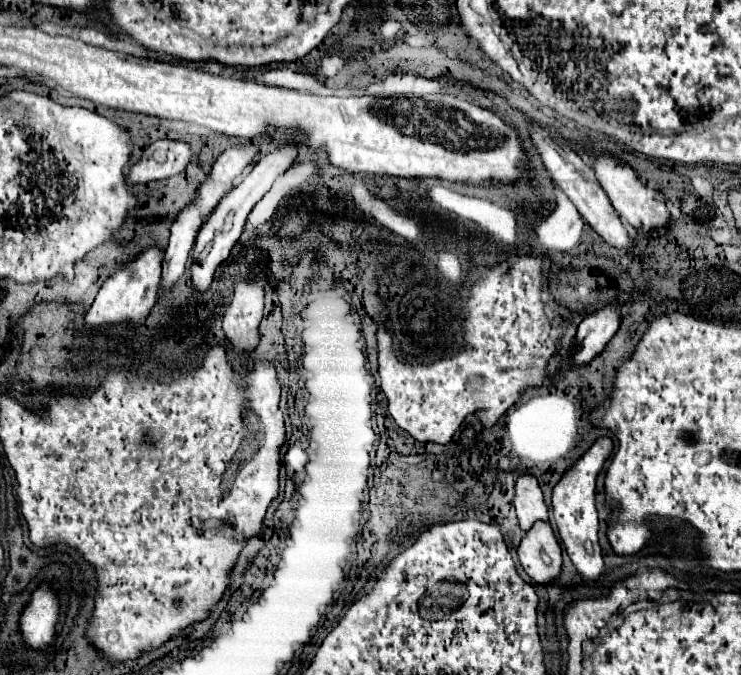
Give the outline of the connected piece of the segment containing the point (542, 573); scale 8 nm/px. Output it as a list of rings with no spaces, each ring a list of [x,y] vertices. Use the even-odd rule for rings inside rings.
[[[535,525],[531,533],[525,533],[519,549],[519,563],[525,573],[539,585],[553,585],[561,575],[561,547],[553,535],[551,525]]]

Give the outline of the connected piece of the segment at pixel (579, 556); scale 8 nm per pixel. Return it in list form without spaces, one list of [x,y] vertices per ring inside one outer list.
[[[597,439],[597,443],[575,463],[573,469],[569,469],[563,479],[555,485],[553,489],[553,515],[555,523],[559,529],[559,537],[565,545],[565,551],[569,559],[573,561],[575,569],[581,573],[581,577],[589,581],[597,581],[603,573],[603,557],[601,557],[601,547],[597,541],[597,531],[599,531],[599,519],[597,519],[597,509],[595,509],[595,477],[599,469],[603,467],[605,459],[609,457],[613,449],[611,439]]]

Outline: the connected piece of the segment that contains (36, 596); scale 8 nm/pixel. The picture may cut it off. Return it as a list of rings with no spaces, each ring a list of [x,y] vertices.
[[[41,585],[33,591],[29,605],[21,615],[23,639],[33,647],[47,647],[55,637],[55,625],[59,619],[57,593],[49,585]]]

